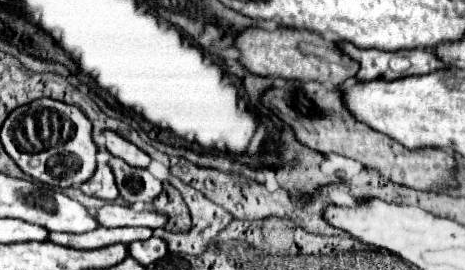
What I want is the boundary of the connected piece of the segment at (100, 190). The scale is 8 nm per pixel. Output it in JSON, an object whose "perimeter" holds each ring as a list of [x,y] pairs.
{"perimeter":[[[100,149],[98,153],[98,167],[94,171],[94,175],[82,183],[82,191],[86,195],[92,195],[92,197],[100,197],[100,199],[106,199],[106,201],[114,201],[118,197],[118,187],[114,183],[114,175],[108,167],[108,159],[112,155],[106,151],[106,149]]]}

